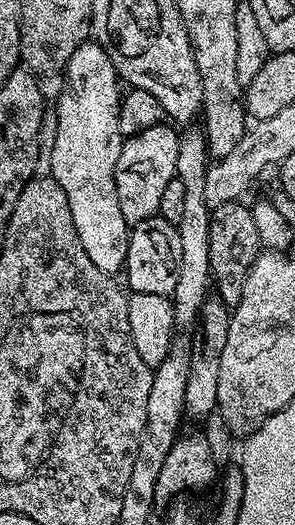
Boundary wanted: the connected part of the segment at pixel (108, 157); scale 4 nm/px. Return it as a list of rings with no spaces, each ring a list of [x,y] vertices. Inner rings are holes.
[[[100,44],[79,45],[63,69],[60,95],[55,100],[57,133],[53,136],[53,149],[47,152],[52,178],[63,186],[63,194],[67,194],[71,222],[75,222],[75,234],[79,234],[87,258],[91,258],[99,270],[110,274],[124,269],[131,231],[131,225],[123,218],[123,210],[119,210],[115,186],[115,162],[119,162],[123,143],[119,130],[122,95],[122,81]]]

